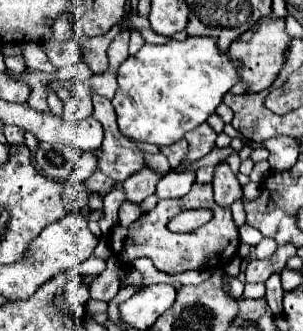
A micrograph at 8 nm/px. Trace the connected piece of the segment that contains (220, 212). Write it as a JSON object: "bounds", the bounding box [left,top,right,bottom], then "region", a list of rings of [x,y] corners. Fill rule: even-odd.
{"bounds":[111,183,239,273],"region":[[[195,183],[183,199],[159,201],[155,209],[143,213],[141,219],[137,219],[133,225],[127,227],[127,237],[123,239],[123,245],[111,245],[111,251],[123,267],[131,265],[131,261],[137,257],[149,257],[153,259],[155,267],[165,273],[183,273],[187,269],[209,269],[209,271],[217,269],[217,257],[219,257],[219,267],[223,269],[237,253],[237,247],[239,247],[239,233],[233,223],[231,209],[217,209],[217,205],[213,205],[211,183],[203,183],[203,185]],[[183,207],[185,209],[207,207],[213,211],[213,219],[207,225],[191,233],[177,235],[177,233],[167,231],[165,227],[167,221],[173,219],[177,213],[181,213]]]}

